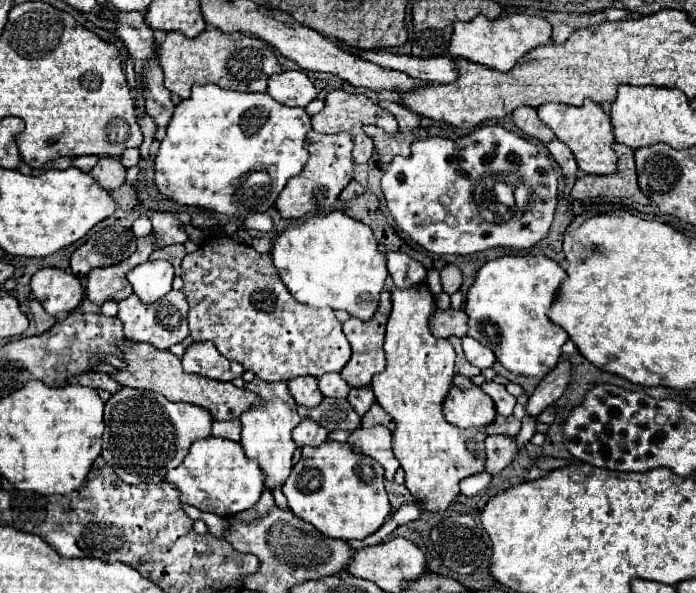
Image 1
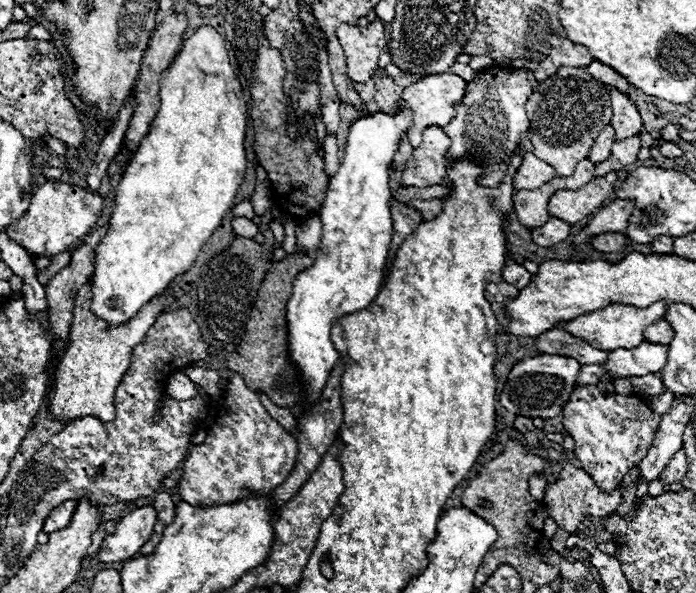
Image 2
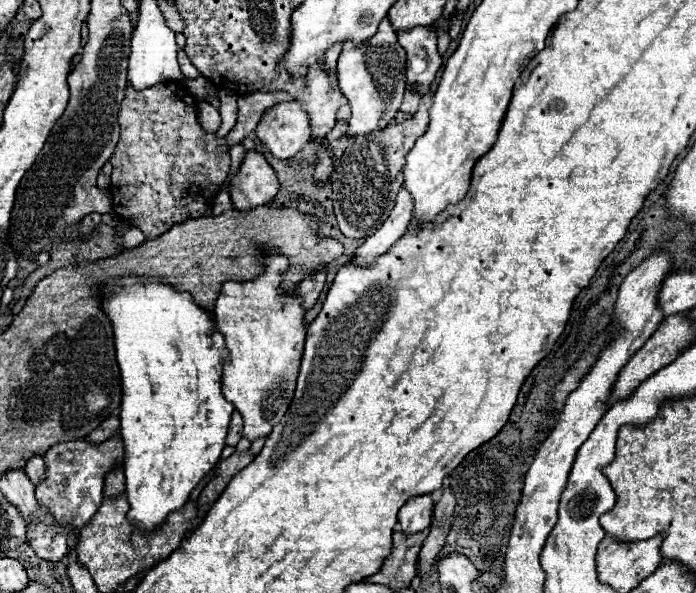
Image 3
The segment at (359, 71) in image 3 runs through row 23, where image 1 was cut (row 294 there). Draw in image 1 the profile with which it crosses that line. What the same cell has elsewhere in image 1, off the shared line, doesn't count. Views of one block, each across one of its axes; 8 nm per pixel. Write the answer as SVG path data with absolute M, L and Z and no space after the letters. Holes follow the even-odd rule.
M382 292L380 294L380 306L374 314L374 318L370 322L362 322L362 320L356 320L356 318L350 318L346 324L344 324L344 334L348 338L348 342L352 344L352 358L348 360L348 364L344 366L344 370L340 372L342 378L354 386L354 388L364 388L370 384L372 376L382 372L384 366L386 366L386 358L384 358L384 350L382 350L382 344L384 344L384 332L386 332L386 320L390 316L390 292Z

